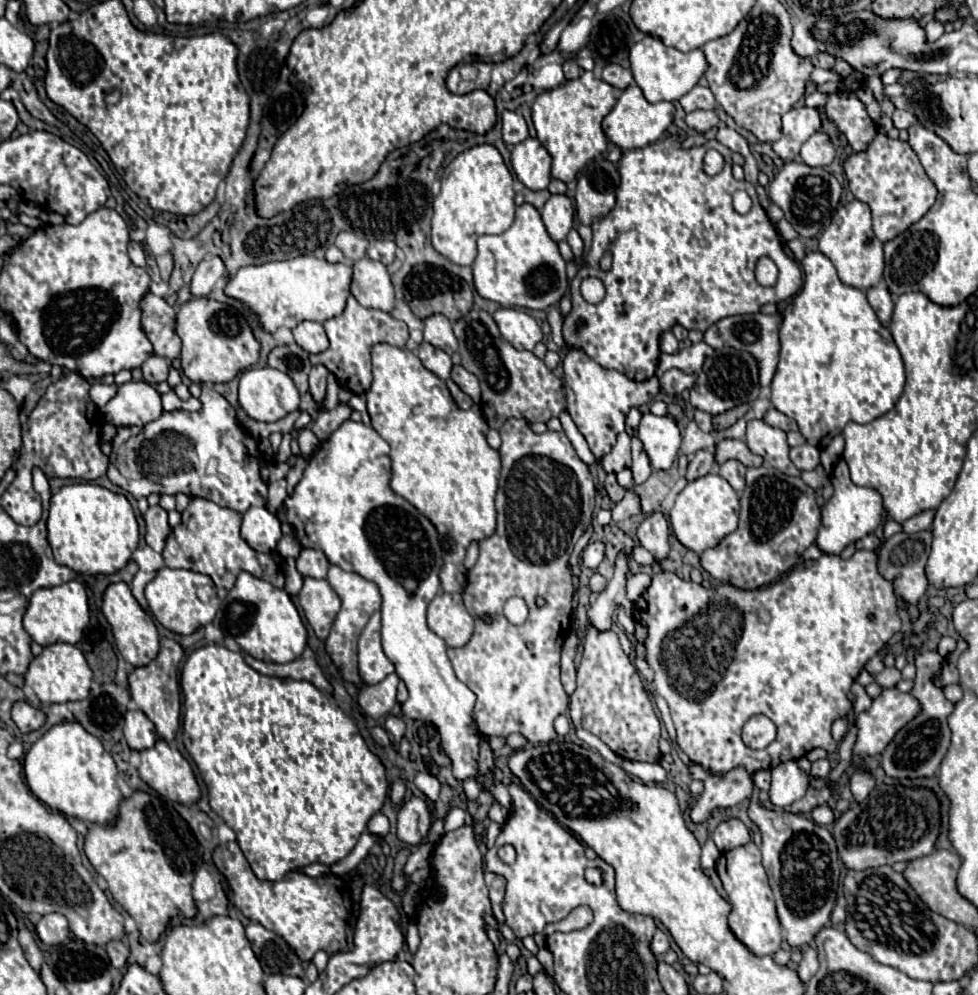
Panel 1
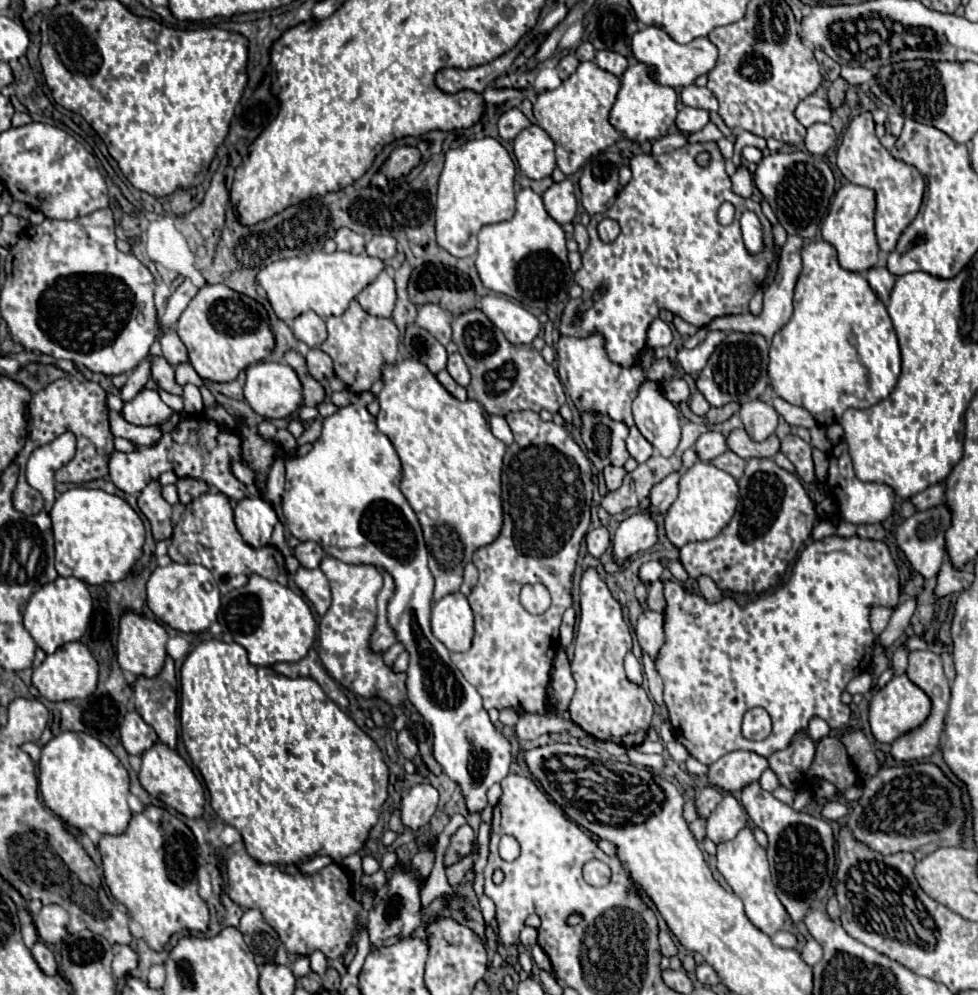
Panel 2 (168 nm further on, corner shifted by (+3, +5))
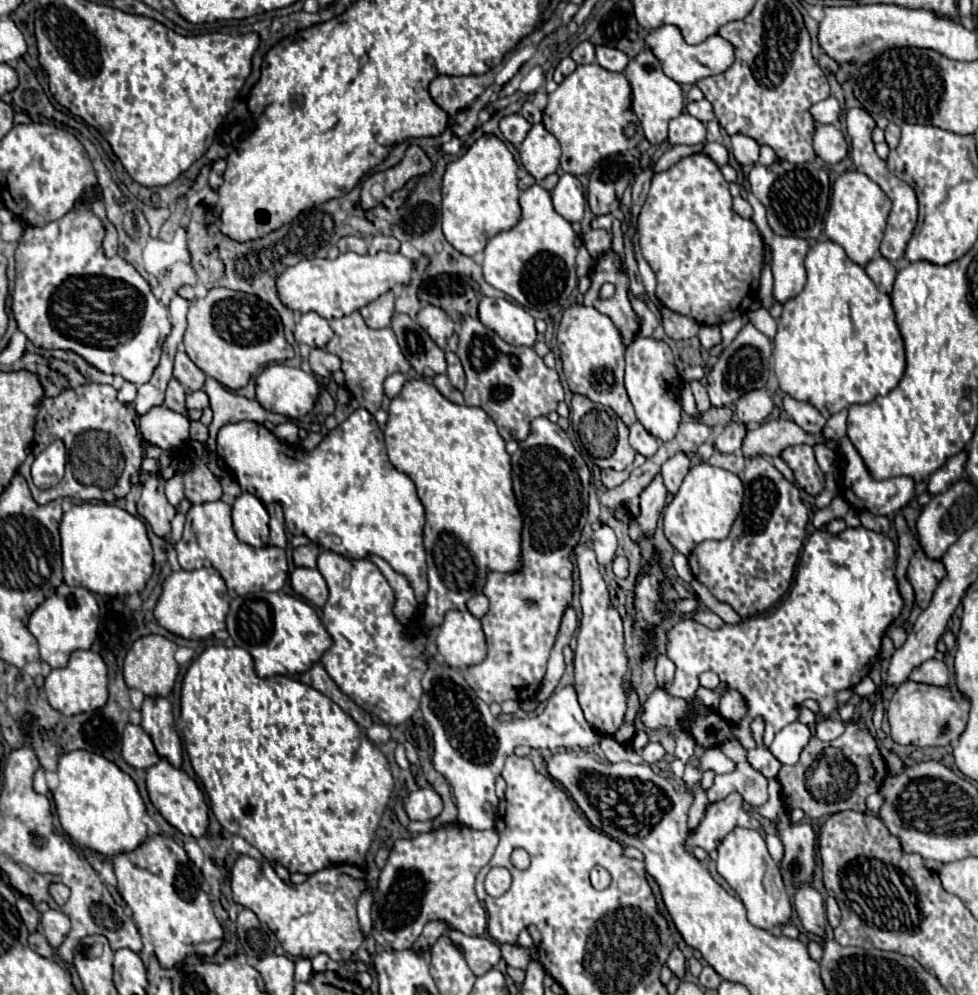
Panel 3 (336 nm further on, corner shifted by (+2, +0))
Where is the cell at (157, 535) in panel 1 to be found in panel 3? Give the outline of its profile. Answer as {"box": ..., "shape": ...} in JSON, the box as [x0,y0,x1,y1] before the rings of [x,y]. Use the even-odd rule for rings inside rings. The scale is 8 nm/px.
{"box":[137,475,175,537],"shape":[[[151,475],[143,483],[141,499],[137,501],[137,511],[141,517],[147,519],[157,537],[169,537],[175,507],[165,497],[165,479],[161,475]]]}

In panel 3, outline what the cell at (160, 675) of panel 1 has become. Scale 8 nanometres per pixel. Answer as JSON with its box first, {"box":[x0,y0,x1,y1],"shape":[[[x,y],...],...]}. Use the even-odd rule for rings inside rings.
{"box":[141,697,181,767],"shape":[[[147,697],[141,715],[141,727],[151,737],[159,757],[167,759],[173,767],[181,767],[181,739],[175,731],[171,701],[165,697]]]}

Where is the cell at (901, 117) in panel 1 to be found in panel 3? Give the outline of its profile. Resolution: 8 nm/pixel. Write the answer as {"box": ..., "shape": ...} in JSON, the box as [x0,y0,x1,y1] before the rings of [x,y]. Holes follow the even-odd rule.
{"box":[885,123,901,149],"shape":[[[889,123],[889,125],[885,127],[885,141],[887,141],[887,145],[889,145],[891,149],[897,147],[899,135],[901,135],[901,129],[899,129],[895,123]]]}

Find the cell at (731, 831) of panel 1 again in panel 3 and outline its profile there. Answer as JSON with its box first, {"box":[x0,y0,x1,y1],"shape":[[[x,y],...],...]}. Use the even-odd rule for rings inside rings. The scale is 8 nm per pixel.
{"box":[689,793,759,853],"shape":[[[731,793],[725,799],[711,803],[705,811],[701,825],[689,835],[693,847],[701,847],[707,853],[717,849],[721,839],[735,827],[759,829],[759,821],[741,809],[741,795]]]}

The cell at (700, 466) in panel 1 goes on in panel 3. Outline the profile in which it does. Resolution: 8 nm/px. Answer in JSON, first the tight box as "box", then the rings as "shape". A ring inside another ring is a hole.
{"box":[715,421,747,453],"shape":[[[731,421],[723,433],[715,439],[715,447],[717,451],[721,453],[735,453],[741,449],[741,443],[745,439],[745,433],[747,433],[747,427],[743,423],[737,423],[737,421]]]}

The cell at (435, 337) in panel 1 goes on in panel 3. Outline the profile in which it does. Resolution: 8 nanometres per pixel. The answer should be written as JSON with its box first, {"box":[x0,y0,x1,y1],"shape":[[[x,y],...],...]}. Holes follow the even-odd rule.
{"box":[417,305,455,349],"shape":[[[425,305],[417,313],[417,323],[429,333],[429,337],[437,343],[439,349],[447,347],[447,339],[453,335],[455,323],[451,321],[451,317],[441,307]]]}

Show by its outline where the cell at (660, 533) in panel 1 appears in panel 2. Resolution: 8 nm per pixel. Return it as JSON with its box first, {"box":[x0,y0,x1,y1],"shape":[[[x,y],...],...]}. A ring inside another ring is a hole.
{"box":[650,474,680,514],"shape":[[[670,474],[652,488],[650,500],[652,500],[652,508],[658,514],[666,514],[668,508],[672,506],[672,502],[676,500],[676,496],[678,496],[678,478],[680,478],[680,474]]]}

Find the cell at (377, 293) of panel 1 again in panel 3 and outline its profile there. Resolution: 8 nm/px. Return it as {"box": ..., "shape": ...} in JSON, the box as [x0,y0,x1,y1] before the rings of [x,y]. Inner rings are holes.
{"box":[359,293,395,329],"shape":[[[385,293],[381,297],[377,297],[373,303],[369,303],[367,307],[363,307],[359,313],[363,315],[365,323],[371,327],[371,329],[383,329],[383,327],[389,327],[391,325],[391,317],[393,317],[393,303],[395,303],[395,297],[393,293]]]}

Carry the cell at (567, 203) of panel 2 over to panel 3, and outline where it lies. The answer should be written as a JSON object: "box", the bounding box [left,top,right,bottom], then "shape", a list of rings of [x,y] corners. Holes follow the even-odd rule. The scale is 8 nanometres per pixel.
{"box":[551,173,585,223],"shape":[[[563,173],[551,195],[553,195],[555,211],[559,215],[563,215],[571,223],[583,219],[585,195],[583,195],[583,185],[575,175]]]}

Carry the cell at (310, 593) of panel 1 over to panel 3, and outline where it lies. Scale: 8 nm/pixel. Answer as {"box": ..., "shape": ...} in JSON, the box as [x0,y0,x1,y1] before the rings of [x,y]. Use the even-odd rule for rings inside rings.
{"box":[289,567,329,607],"shape":[[[297,567],[289,579],[291,579],[291,587],[297,595],[301,595],[303,599],[311,601],[317,607],[325,605],[329,591],[327,591],[327,583],[325,583],[323,575],[317,569]]]}

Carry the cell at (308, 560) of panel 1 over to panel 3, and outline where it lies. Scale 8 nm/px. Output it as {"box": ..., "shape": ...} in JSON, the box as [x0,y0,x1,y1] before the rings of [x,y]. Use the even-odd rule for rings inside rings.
{"box":[293,545,319,567],"shape":[[[303,545],[293,549],[293,563],[297,567],[315,567],[317,565],[319,547],[317,545]]]}

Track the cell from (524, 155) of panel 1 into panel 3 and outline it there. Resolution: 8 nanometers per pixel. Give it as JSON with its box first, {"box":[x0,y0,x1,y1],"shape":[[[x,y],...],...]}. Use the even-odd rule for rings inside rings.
{"box":[519,125,559,179],"shape":[[[533,125],[529,135],[519,147],[523,167],[537,179],[545,179],[547,175],[555,173],[559,167],[559,143],[557,139],[541,125]]]}

